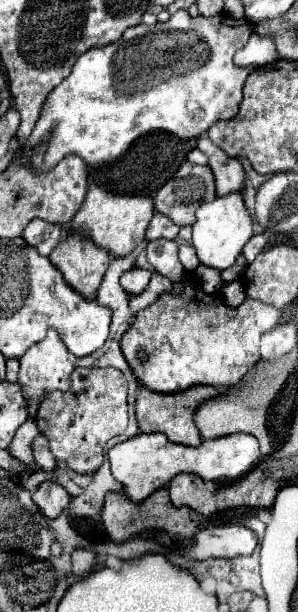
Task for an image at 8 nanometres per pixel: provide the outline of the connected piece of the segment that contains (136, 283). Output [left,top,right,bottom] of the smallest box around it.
[120,268,150,296]

